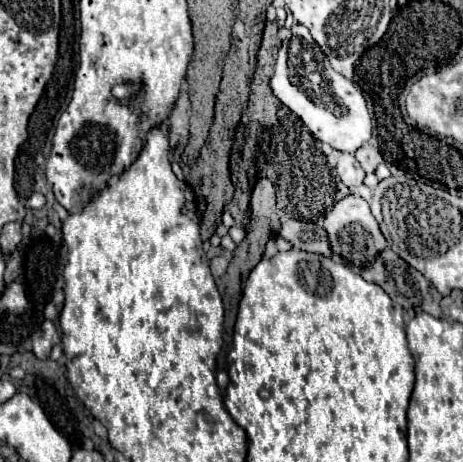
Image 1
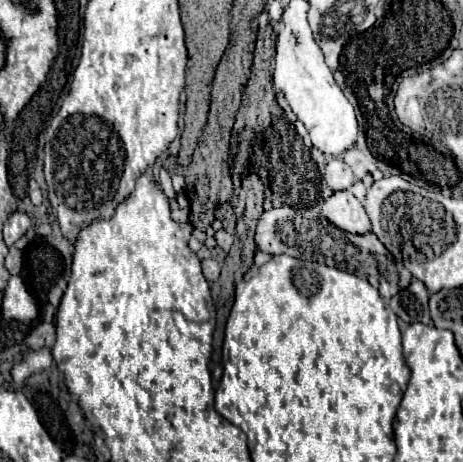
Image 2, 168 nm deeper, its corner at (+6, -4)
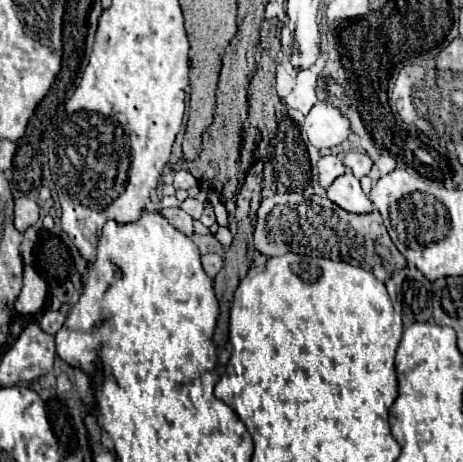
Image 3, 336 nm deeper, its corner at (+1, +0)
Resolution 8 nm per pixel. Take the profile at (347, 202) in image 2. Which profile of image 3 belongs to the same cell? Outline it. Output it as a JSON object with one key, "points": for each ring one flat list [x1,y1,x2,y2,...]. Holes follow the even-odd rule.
{"points":[[346,172,332,182,332,186,328,188,328,200,344,208,346,212,354,212,354,214,372,212,372,202,362,192,360,182,352,172]]}

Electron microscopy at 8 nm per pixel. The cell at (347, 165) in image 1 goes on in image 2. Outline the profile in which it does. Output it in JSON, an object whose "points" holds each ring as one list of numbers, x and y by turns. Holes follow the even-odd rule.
{"points":[[331,158,325,168,325,182,333,192,337,192,341,188,345,188,345,190,351,188,355,184,355,178,353,178,351,168,343,160]]}

